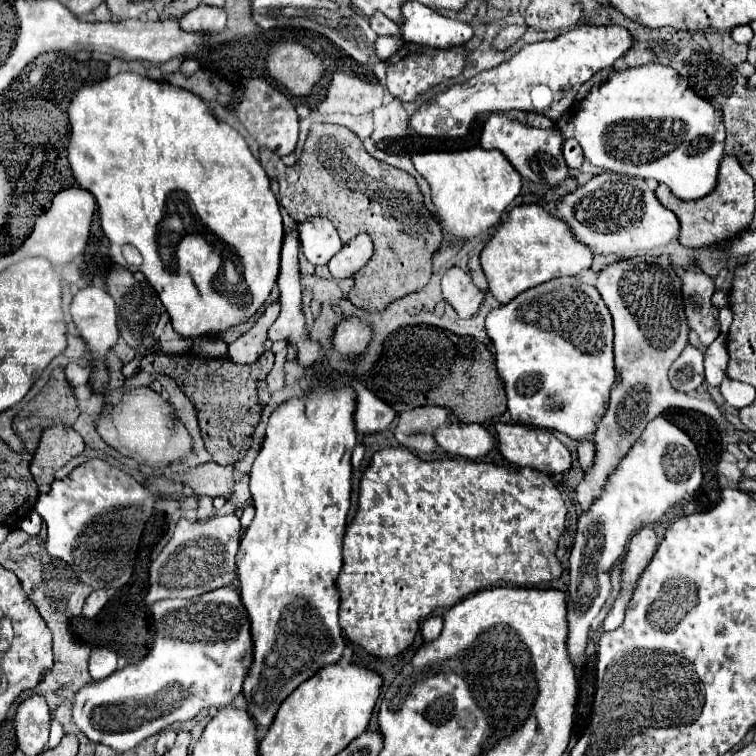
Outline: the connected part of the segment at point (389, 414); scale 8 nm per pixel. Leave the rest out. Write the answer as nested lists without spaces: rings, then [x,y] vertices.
[[[351,382],[355,390],[355,430],[357,434],[375,434],[389,428],[397,412],[381,402],[373,392],[369,392],[361,382]]]

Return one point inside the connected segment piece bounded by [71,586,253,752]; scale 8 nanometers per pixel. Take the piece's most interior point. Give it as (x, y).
(202, 648)

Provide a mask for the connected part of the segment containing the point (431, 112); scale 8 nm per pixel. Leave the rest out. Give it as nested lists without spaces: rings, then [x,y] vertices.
[[[621,26],[571,28],[559,34],[555,40],[527,44],[507,62],[483,70],[457,86],[451,86],[443,94],[421,104],[407,124],[419,136],[461,138],[467,134],[473,118],[481,112],[529,110],[557,120],[573,104],[573,96],[579,86],[595,72],[609,68],[631,48],[631,44],[631,34]]]

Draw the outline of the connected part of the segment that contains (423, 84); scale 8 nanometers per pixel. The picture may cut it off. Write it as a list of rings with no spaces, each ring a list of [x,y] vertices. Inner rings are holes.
[[[405,42],[389,60],[387,60],[387,90],[403,100],[403,102],[411,102],[415,100],[421,92],[427,92],[429,88],[433,88],[435,84],[447,80],[447,78],[455,78],[463,72],[465,66],[465,58],[467,58],[467,50],[465,48],[447,48],[447,50],[439,50],[439,48],[429,48],[429,46],[421,46],[421,44],[413,44],[413,42]]]

